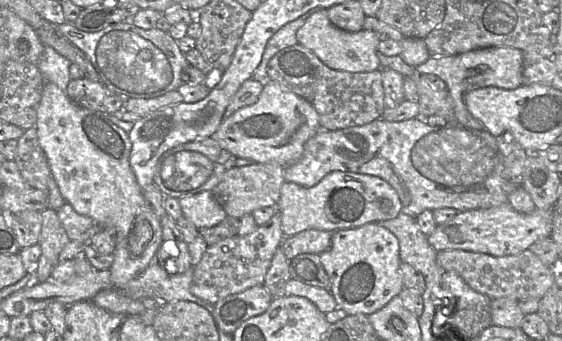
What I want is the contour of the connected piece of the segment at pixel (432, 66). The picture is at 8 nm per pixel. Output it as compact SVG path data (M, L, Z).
M490 47L476 49L452 56L431 56L425 63L415 67L420 74L434 74L447 85L453 100L456 123L467 128L482 131L484 124L467 109L465 95L478 88L494 86L512 90L522 85L523 51L514 47Z

